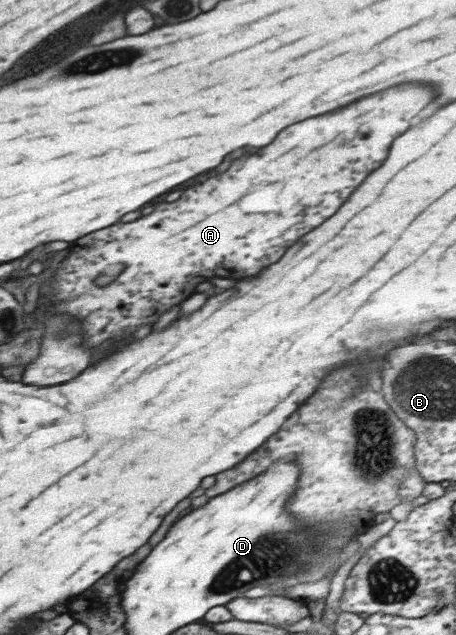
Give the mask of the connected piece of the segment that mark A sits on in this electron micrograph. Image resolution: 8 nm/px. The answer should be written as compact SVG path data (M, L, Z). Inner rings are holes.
M394 85L392 89L384 89L382 93L372 93L372 97L364 97L364 101L356 101L356 105L344 105L344 109L336 109L336 113L332 115L324 113L316 119L304 119L284 129L284 133L280 133L280 137L276 137L272 145L258 149L252 157L242 155L238 159L238 181L234 163L228 171L222 173L222 179L220 175L208 179L208 197L204 195L204 183L198 183L188 187L188 191L184 189L180 199L172 201L172 205L160 203L154 207L152 213L136 221L122 225L116 223L108 229L100 229L100 233L92 233L88 237L80 237L80 241L72 241L68 247L68 259L62 261L52 281L52 287L56 289L52 297L54 311L74 315L74 320L80 324L84 332L80 344L94 347L102 341L108 341L108 335L110 339L122 339L130 335L140 323L154 321L158 313L164 313L168 307L186 299L192 293L192 289L200 283L200 271L204 279L210 279L214 275L236 279L238 267L240 277L256 275L262 267L278 261L284 249L290 247L298 237L302 237L310 229L318 227L324 219L328 219L340 207L340 203L344 203L346 197L364 181L364 177L382 165L382 161L388 155L392 139L404 133L410 125L410 119L434 97L436 93L430 85ZM120 261L124 265L122 273L118 273L110 285L96 287L94 277L108 273L108 269L112 265L118 265Z

